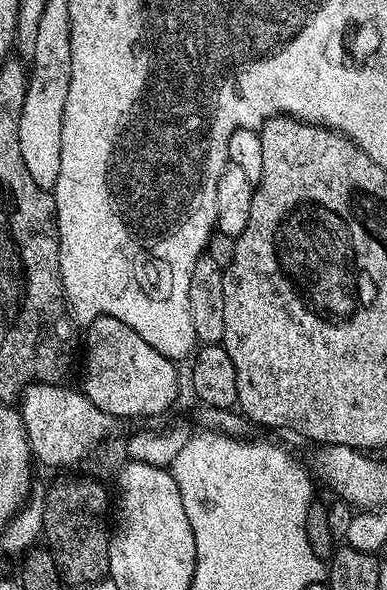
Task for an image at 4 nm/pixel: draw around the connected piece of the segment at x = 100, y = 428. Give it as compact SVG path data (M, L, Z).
M31 384L19 397L19 411L36 463L49 468L80 465L101 440L114 435L115 419L99 410L81 390L65 384Z

